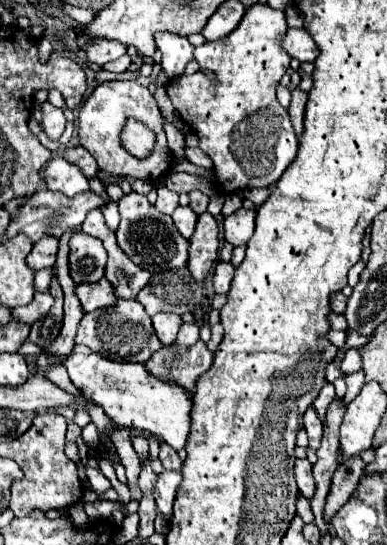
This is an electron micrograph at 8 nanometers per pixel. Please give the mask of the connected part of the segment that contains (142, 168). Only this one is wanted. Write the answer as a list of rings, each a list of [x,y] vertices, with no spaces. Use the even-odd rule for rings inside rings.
[[[107,81],[97,85],[97,89],[89,95],[89,99],[83,103],[79,111],[79,143],[89,149],[89,153],[97,159],[97,165],[103,173],[113,177],[131,177],[131,181],[159,181],[169,169],[171,169],[171,153],[167,147],[165,131],[163,131],[163,117],[161,111],[155,105],[153,95],[147,91],[147,87],[141,87],[135,81]],[[127,119],[137,119],[145,127],[149,127],[155,133],[155,147],[153,153],[145,159],[137,159],[131,153],[125,151],[121,145],[121,131],[125,127]]]

